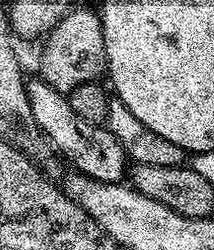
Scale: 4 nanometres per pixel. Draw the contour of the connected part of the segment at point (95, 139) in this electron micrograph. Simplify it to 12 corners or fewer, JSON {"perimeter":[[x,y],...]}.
{"perimeter":[[28,79],[30,123],[80,176],[118,184],[129,159],[106,126]]}

